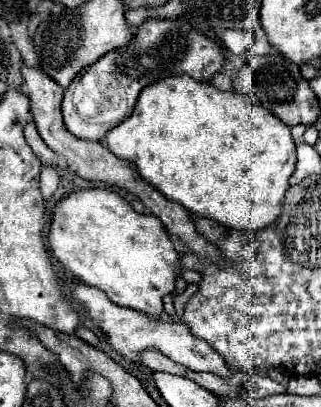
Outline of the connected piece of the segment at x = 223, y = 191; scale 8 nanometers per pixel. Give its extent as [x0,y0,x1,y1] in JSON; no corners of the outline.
[106,76,296,230]

